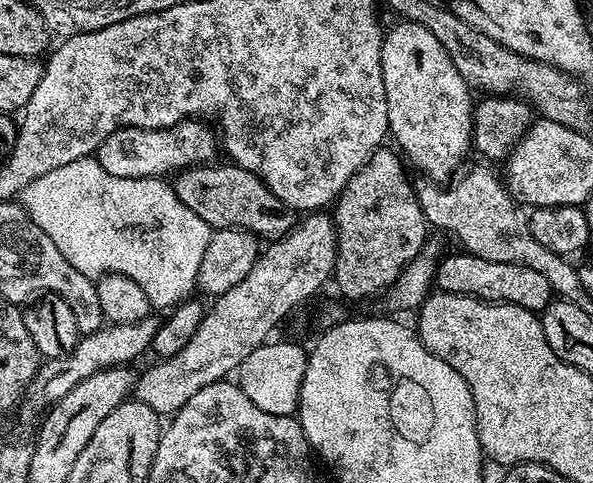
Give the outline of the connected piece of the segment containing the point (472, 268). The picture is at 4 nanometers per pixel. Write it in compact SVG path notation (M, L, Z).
M457 251L451 257L443 256L434 272L434 285L443 293L474 297L478 301L492 301L500 305L515 305L541 314L550 304L552 294L548 279L532 267L520 267L516 263L492 263L465 251Z

